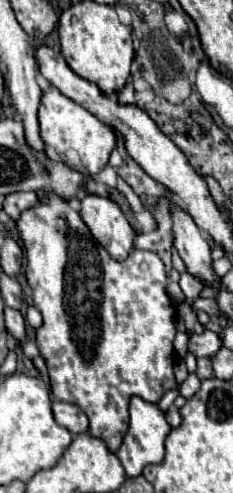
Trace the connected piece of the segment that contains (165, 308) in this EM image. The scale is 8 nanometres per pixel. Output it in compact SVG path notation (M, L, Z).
M46 194L46 200L36 208L26 210L16 228L20 230L28 256L26 278L32 288L34 306L44 318L44 324L36 332L36 344L48 366L52 396L78 406L90 420L88 432L104 440L108 450L116 454L128 430L130 398L138 396L156 404L164 392L178 386L174 378L176 356L172 346L176 334L176 306L166 292L168 276L164 262L146 250L132 250L124 262L114 260L104 246L94 240L80 214L56 194Z

